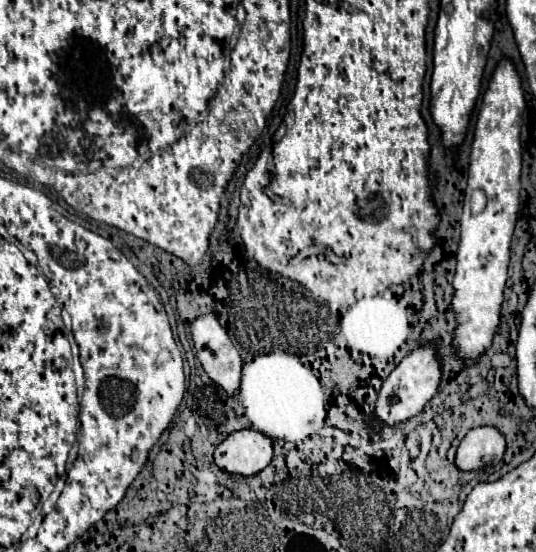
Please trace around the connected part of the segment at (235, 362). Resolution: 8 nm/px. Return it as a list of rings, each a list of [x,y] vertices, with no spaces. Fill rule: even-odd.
[[[214,314],[200,316],[192,322],[192,342],[196,348],[196,356],[206,370],[206,374],[226,392],[228,398],[236,398],[240,394],[240,382],[242,382],[242,358],[232,344],[228,332],[218,324]]]

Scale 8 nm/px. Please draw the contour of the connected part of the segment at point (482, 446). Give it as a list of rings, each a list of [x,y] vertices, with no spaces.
[[[494,426],[472,428],[458,446],[456,466],[458,470],[478,470],[482,466],[494,466],[506,452],[504,434]]]

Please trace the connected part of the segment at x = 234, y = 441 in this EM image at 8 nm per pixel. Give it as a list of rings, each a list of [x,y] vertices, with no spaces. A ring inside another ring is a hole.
[[[258,430],[232,432],[214,452],[218,468],[230,474],[252,476],[264,470],[274,456],[274,442]]]

